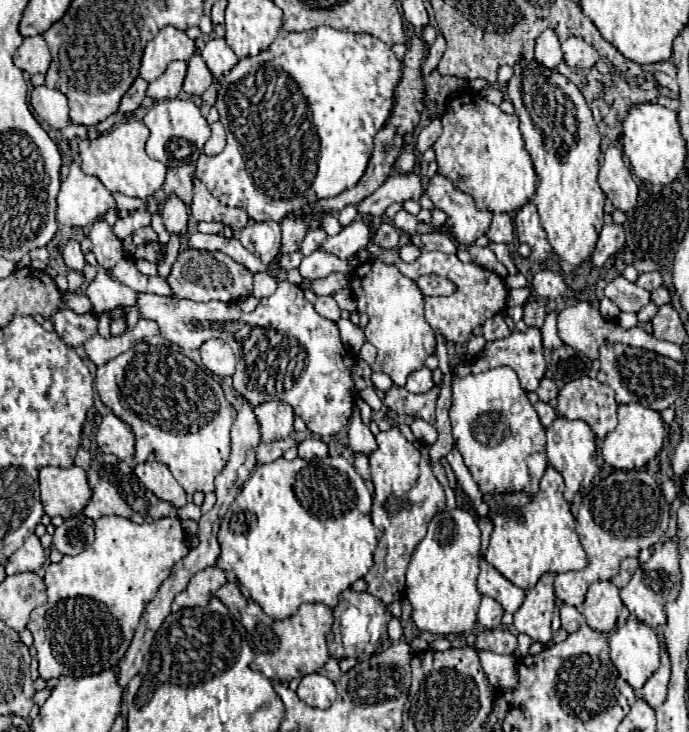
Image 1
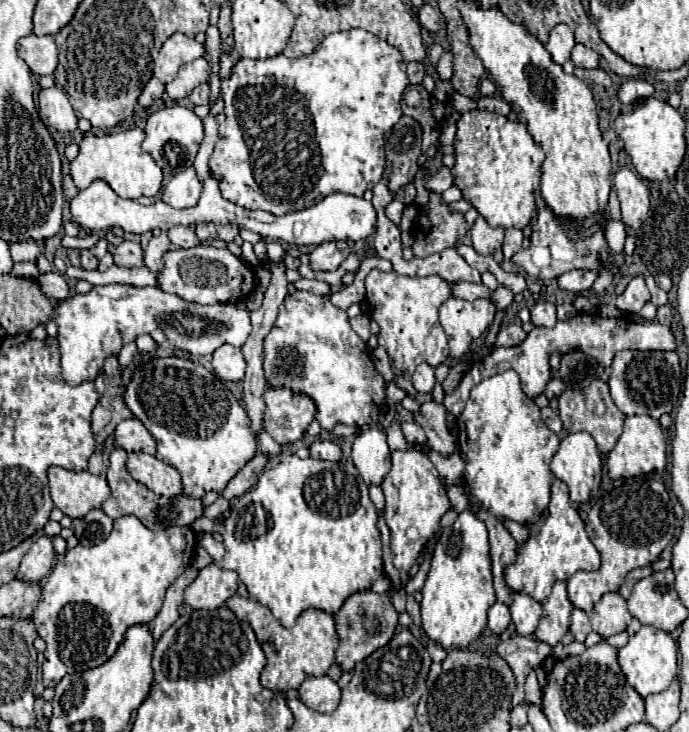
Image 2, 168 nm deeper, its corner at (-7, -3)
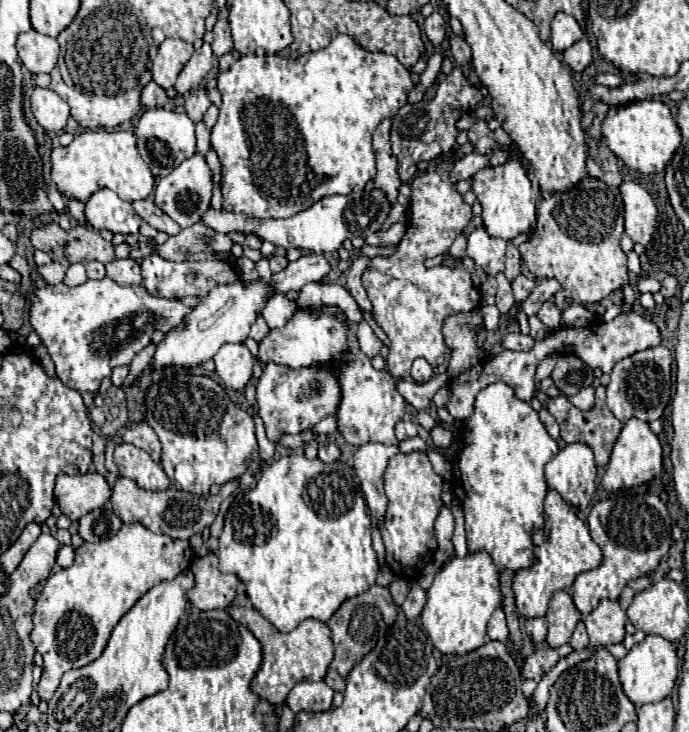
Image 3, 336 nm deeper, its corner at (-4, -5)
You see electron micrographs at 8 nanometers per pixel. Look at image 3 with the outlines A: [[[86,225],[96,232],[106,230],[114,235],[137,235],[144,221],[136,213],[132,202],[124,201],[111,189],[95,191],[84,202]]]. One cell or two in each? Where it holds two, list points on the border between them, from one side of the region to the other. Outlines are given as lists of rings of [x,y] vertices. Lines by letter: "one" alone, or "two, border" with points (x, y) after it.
A: one

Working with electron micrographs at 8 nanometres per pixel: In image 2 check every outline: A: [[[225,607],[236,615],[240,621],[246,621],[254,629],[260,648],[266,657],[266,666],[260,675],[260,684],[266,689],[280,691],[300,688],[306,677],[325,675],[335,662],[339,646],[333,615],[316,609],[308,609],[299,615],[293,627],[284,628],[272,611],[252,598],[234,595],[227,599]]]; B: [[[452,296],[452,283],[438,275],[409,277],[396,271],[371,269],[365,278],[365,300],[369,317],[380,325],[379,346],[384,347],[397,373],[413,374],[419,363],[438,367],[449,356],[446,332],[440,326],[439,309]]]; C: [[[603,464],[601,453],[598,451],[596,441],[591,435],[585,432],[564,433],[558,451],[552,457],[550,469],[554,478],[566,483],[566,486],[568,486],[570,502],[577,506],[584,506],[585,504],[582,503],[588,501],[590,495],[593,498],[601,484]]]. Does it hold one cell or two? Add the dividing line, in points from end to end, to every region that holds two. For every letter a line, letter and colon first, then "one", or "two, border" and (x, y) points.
A: one
B: one
C: one

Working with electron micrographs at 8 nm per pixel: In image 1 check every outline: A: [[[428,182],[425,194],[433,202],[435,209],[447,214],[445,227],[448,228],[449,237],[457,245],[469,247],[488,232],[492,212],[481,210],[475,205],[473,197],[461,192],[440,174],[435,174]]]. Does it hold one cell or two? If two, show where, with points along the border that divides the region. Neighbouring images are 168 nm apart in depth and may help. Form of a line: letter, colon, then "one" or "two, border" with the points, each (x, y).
A: one

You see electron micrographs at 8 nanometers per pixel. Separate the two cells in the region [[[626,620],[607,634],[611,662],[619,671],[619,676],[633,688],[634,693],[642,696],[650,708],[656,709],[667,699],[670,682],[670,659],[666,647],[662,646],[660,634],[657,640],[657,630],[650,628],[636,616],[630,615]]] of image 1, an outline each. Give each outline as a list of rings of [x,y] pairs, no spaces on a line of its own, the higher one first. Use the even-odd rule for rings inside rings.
[[[630,615],[626,620],[610,634],[607,634],[608,646],[611,662],[619,671],[619,676],[629,683],[634,693],[639,695],[647,679],[659,669],[662,640],[660,634],[659,640],[657,640],[657,634],[655,634],[658,633],[657,630],[650,628],[650,626],[637,619],[636,616]]]
[[[661,645],[659,669],[647,679],[639,693],[639,696],[643,697],[643,700],[649,704],[650,708],[660,707],[667,699],[670,674],[670,659],[666,647]]]

